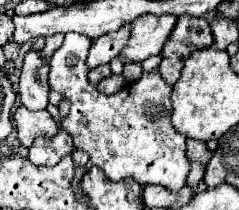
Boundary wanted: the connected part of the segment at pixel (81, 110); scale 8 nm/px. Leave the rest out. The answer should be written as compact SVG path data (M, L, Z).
M70 32L64 44L50 60L50 88L70 100L70 112L62 120L74 138L74 148L90 154L90 162L104 170L110 180L134 178L138 184L160 184L168 190L180 190L190 172L186 158L186 138L170 122L172 86L160 76L158 68L144 72L140 80L126 84L114 96L106 96L88 80L86 56L90 38Z

